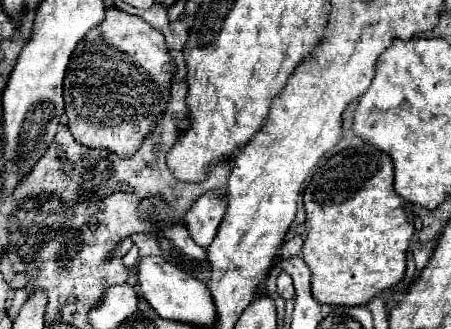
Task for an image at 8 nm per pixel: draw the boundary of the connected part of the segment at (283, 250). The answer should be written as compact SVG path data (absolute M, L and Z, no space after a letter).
M294 235L294 237L290 237L290 239L284 241L284 245L280 247L280 255L286 257L286 259L288 259L288 257L294 257L294 255L300 255L302 243L304 243L302 235Z

